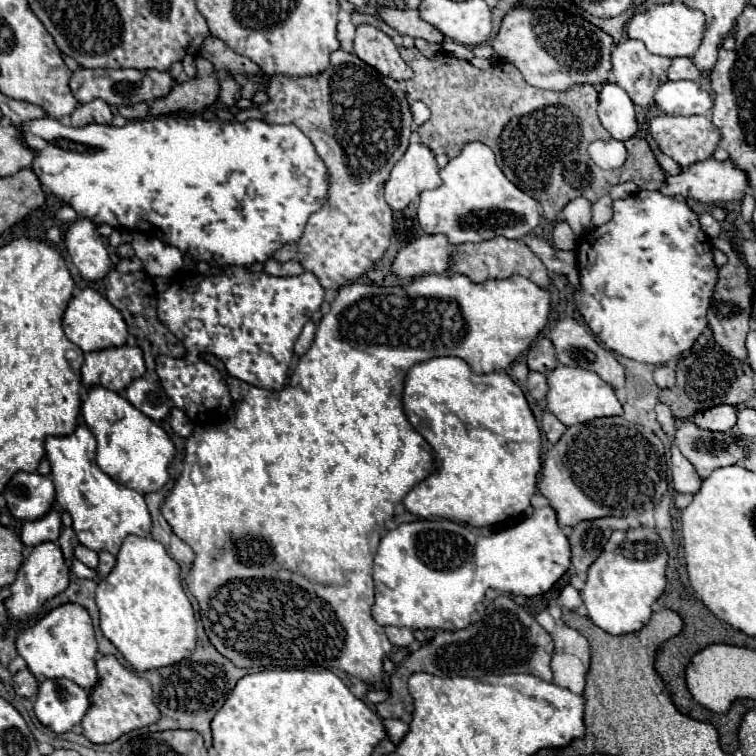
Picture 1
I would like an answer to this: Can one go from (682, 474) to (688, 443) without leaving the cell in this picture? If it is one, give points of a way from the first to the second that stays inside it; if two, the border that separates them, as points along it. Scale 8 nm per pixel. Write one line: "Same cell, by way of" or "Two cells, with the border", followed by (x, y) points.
Two cells, with the border (673, 443), (678, 445), (681, 453), (693, 464), (695, 471), (697, 471), (702, 480)

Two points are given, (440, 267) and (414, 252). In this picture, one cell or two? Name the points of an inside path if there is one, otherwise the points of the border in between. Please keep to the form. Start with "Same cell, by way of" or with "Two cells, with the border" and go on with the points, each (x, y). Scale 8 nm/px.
Same cell, by way of (429, 252)

